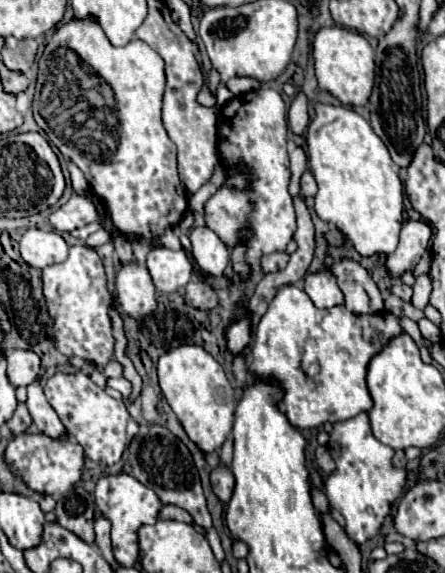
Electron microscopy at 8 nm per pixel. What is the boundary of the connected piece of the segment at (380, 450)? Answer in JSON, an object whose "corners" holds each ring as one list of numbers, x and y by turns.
{"corners":[[359,413,351,419,335,423,333,431,329,433,327,446,337,463,337,471,325,481,329,503,345,517,345,533,349,539,361,545,379,533,385,517,391,511,391,503,403,493,407,469,397,469,393,465,395,451,375,439,367,413]]}

